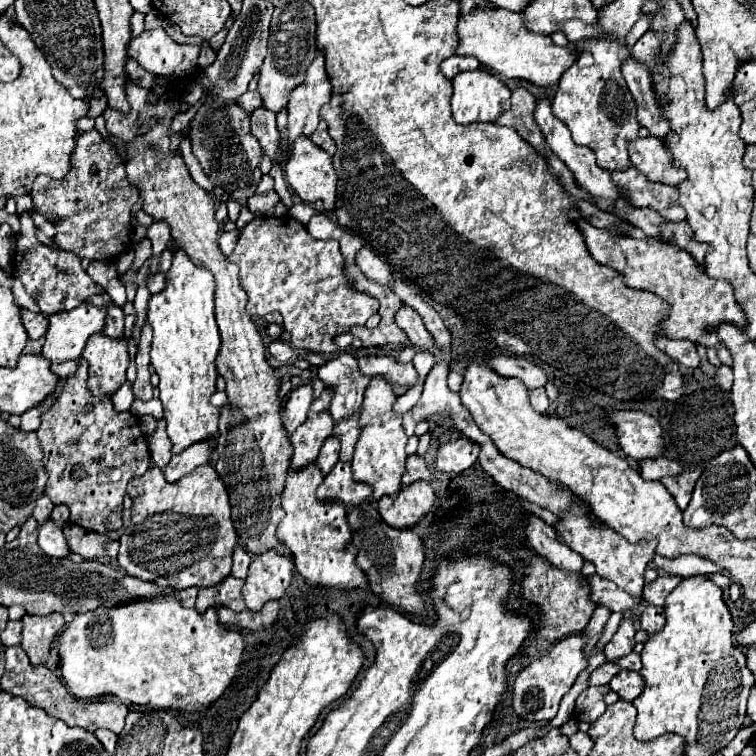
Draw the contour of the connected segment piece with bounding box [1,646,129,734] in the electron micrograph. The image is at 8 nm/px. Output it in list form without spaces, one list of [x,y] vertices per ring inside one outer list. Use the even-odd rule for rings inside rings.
[[[21,646],[15,648],[7,648],[5,652],[7,656],[7,666],[5,666],[5,674],[1,678],[1,690],[21,696],[23,700],[27,700],[31,706],[37,706],[41,710],[45,710],[47,714],[51,714],[53,718],[63,720],[69,726],[79,726],[85,730],[99,730],[99,728],[107,728],[115,734],[121,734],[123,726],[125,726],[125,716],[129,712],[127,706],[123,704],[115,704],[113,700],[99,700],[99,702],[83,702],[79,698],[73,698],[73,694],[69,694],[69,688],[45,666],[31,666],[25,650]]]

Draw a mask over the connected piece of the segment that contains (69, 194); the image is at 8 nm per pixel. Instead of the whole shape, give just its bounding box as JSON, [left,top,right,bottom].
[31,130,139,260]

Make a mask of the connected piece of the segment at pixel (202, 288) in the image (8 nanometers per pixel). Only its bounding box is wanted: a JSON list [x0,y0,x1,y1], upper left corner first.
[149,250,221,454]

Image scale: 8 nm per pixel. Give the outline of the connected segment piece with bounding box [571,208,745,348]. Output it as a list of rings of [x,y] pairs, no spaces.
[[[571,210],[571,218],[577,222],[579,230],[585,236],[587,248],[591,256],[619,274],[625,276],[625,284],[629,288],[641,288],[657,294],[671,306],[671,318],[663,322],[663,334],[675,340],[691,340],[693,344],[703,344],[707,348],[717,346],[717,328],[721,322],[735,324],[739,330],[745,330],[745,314],[737,300],[733,298],[733,288],[729,282],[709,278],[695,260],[677,250],[673,244],[659,242],[655,238],[637,240],[629,236],[613,236],[609,230],[597,230],[587,220],[581,218],[579,210]]]

